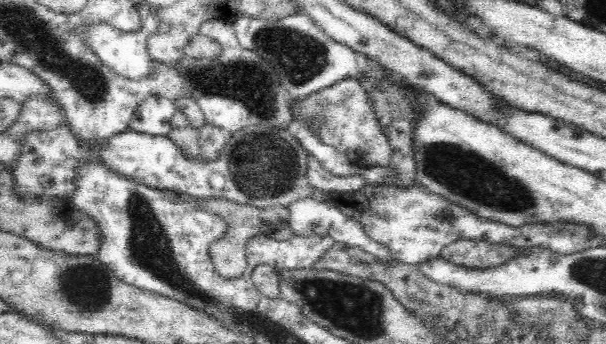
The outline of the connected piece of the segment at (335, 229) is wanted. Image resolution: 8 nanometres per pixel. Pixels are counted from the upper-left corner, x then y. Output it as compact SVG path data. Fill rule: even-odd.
M301 199L301 201L295 201L291 207L289 207L289 213L291 213L291 219L289 219L289 225L291 225L291 231L293 231L293 237L301 235L301 237L311 237L311 235L329 235L333 237L337 243L343 243L343 245L349 245L349 247L359 247L363 251L367 251L371 257L379 257L381 261L389 261L393 259L391 251L373 241L371 237L367 237L363 225L359 221L355 221L353 217L349 219L345 215L345 209L339 209L335 205L329 205L329 203L319 203L315 199Z

